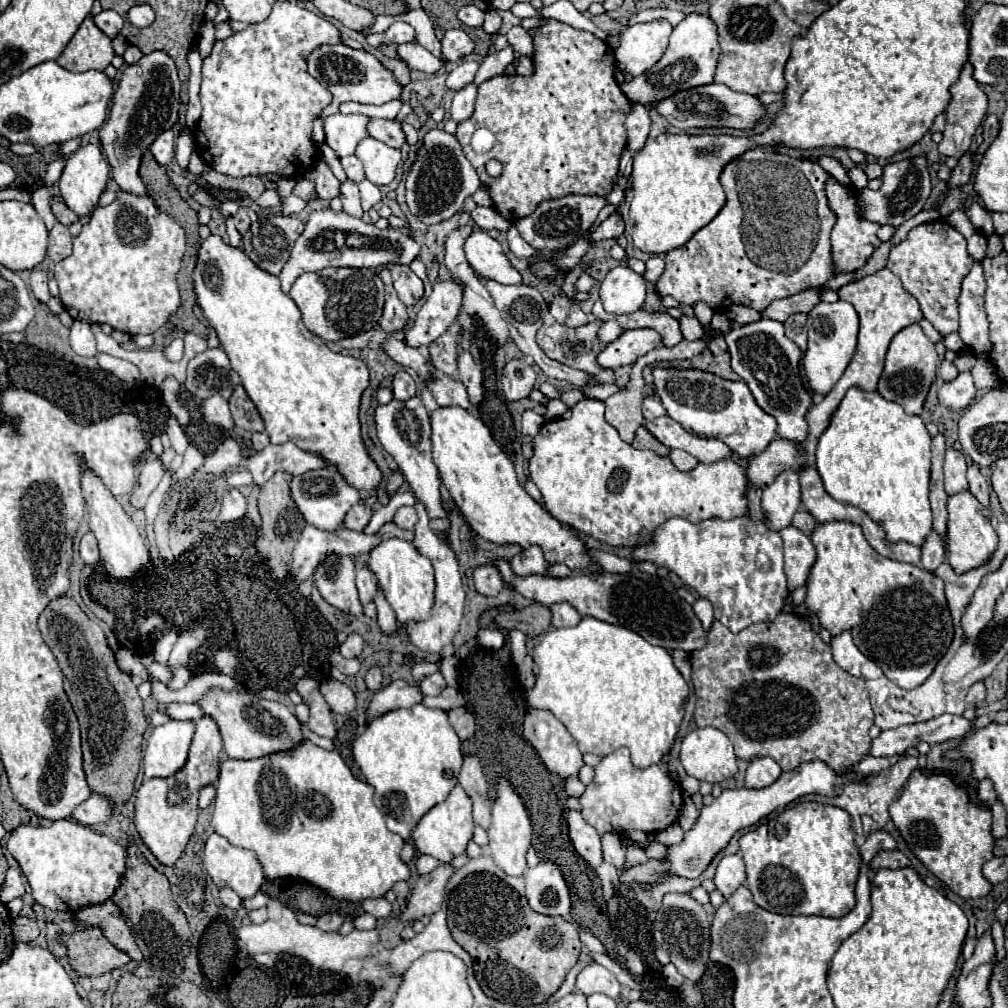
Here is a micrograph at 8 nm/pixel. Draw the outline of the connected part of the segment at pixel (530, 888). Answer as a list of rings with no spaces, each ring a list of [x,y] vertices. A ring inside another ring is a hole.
[[[541,861],[525,873],[525,897],[535,913],[541,915],[567,915],[571,909],[567,883],[553,863]]]

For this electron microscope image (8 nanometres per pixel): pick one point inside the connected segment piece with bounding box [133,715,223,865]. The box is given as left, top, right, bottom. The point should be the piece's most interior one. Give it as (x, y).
(166, 809)

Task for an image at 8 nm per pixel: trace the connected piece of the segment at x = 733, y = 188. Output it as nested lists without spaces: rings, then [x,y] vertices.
[[[763,147],[751,149],[731,161],[721,173],[721,185],[727,195],[725,207],[683,247],[677,247],[663,255],[665,271],[655,281],[657,297],[671,295],[685,305],[695,305],[697,301],[703,301],[713,311],[727,309],[731,305],[745,305],[761,313],[775,299],[791,297],[809,287],[825,285],[827,279],[835,275],[829,235],[837,221],[837,215],[827,203],[827,179],[829,173],[819,163],[793,159],[789,155],[781,155],[773,149]]]

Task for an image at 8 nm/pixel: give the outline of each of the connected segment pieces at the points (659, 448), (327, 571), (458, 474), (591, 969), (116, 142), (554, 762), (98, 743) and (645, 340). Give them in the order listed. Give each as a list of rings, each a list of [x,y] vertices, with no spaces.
[[[643,425],[637,429],[633,441],[635,441],[635,443],[631,443],[631,445],[639,447],[639,449],[651,449],[651,451],[655,451],[657,455],[663,455],[663,457],[669,455],[669,449],[667,449],[663,443],[659,443]]]
[[[329,555],[313,573],[313,581],[321,593],[321,597],[353,615],[359,617],[363,615],[363,605],[357,595],[355,587],[355,565],[349,557],[339,557],[339,555]]]
[[[439,407],[429,413],[429,419],[433,429],[433,463],[439,469],[441,481],[449,489],[455,505],[479,537],[499,545],[541,545],[551,565],[565,563],[573,571],[589,569],[591,573],[597,573],[601,569],[597,563],[591,563],[587,555],[583,555],[587,547],[575,535],[575,531],[559,523],[543,505],[539,505],[525,493],[525,489],[517,481],[511,459],[493,441],[491,431],[479,417],[463,407]]]
[[[593,963],[589,967],[585,967],[579,977],[577,977],[577,989],[585,995],[593,995],[593,993],[603,993],[603,995],[609,995],[613,999],[619,997],[619,981],[615,979],[615,975]]]
[[[153,51],[149,55],[143,55],[137,63],[129,65],[123,71],[117,83],[117,91],[113,95],[109,119],[105,121],[105,125],[99,127],[101,145],[107,153],[113,179],[123,191],[131,191],[135,195],[147,193],[139,177],[139,163],[147,149],[147,139],[151,135],[157,135],[157,130],[171,129],[177,122],[179,89],[181,83],[177,79],[177,67],[165,51]]]
[[[529,709],[523,723],[525,739],[537,749],[545,767],[561,779],[577,777],[583,767],[583,755],[571,733],[549,711]]]
[[[59,597],[51,603],[39,617],[39,629],[43,633],[45,643],[51,647],[53,655],[59,661],[63,671],[63,687],[75,709],[75,715],[81,725],[81,743],[83,743],[83,769],[87,775],[87,783],[93,793],[103,793],[111,797],[113,803],[123,803],[131,797],[133,785],[141,765],[141,745],[143,733],[147,729],[147,719],[143,715],[143,701],[133,685],[131,677],[123,673],[113,657],[113,651],[107,645],[107,637],[97,623],[93,623],[87,613],[69,597]]]
[[[651,329],[623,331],[613,343],[609,343],[597,355],[597,363],[603,369],[619,369],[623,365],[633,365],[637,361],[637,357],[641,357],[661,345],[663,343],[661,343],[657,331],[651,331]]]

